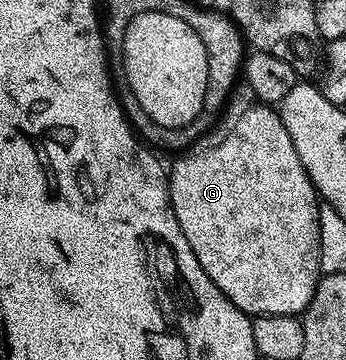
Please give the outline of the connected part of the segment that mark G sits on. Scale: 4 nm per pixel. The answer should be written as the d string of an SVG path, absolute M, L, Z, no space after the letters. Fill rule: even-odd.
M252 106L237 120L237 126L229 130L229 134L214 141L212 148L192 147L174 158L175 165L169 168L171 186L171 205L173 214L177 214L177 222L181 222L181 230L185 238L189 238L189 246L193 246L193 254L197 254L197 262L201 262L201 270L213 278L217 290L233 302L248 316L268 316L269 314L285 314L299 316L307 311L309 302L319 284L319 206L320 199L313 182L305 174L305 166L301 166L301 158L297 158L297 149L293 147L293 138L289 138L289 130L285 130L285 122L281 122L278 111L271 106Z

